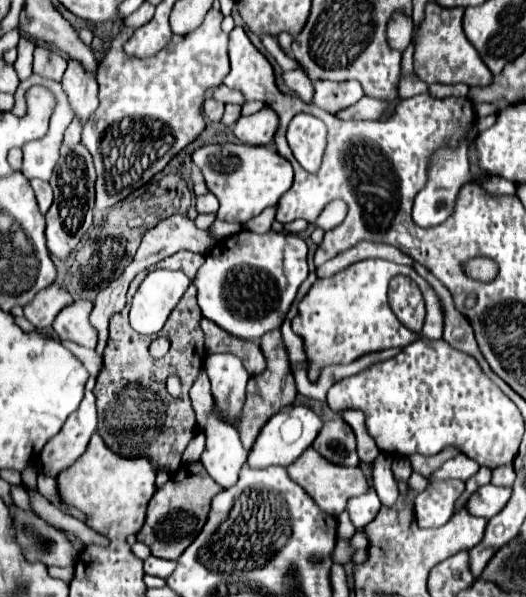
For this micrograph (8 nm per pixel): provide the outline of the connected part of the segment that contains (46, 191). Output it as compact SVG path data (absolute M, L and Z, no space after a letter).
M38 179L30 181L30 185L32 185L34 193L36 193L38 207L40 207L42 215L44 215L44 213L50 209L50 205L52 205L52 187L50 187L48 181L38 181Z

